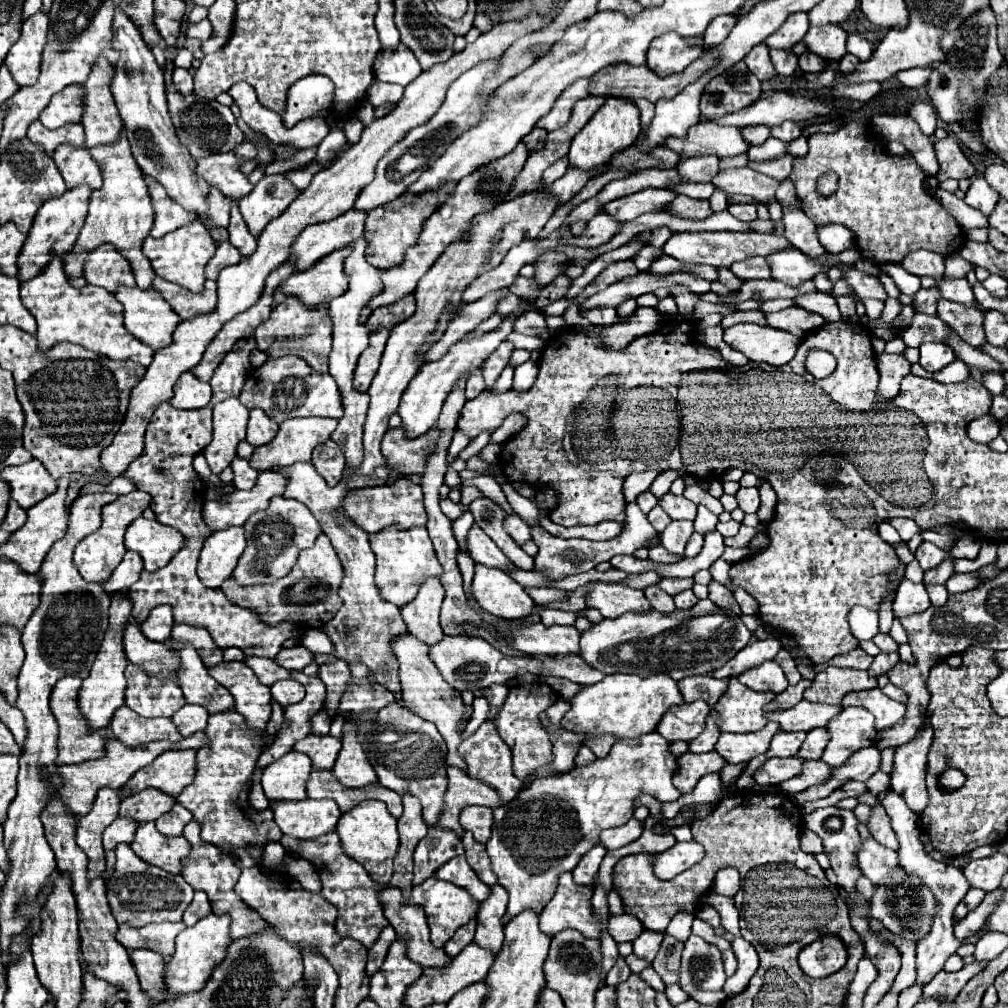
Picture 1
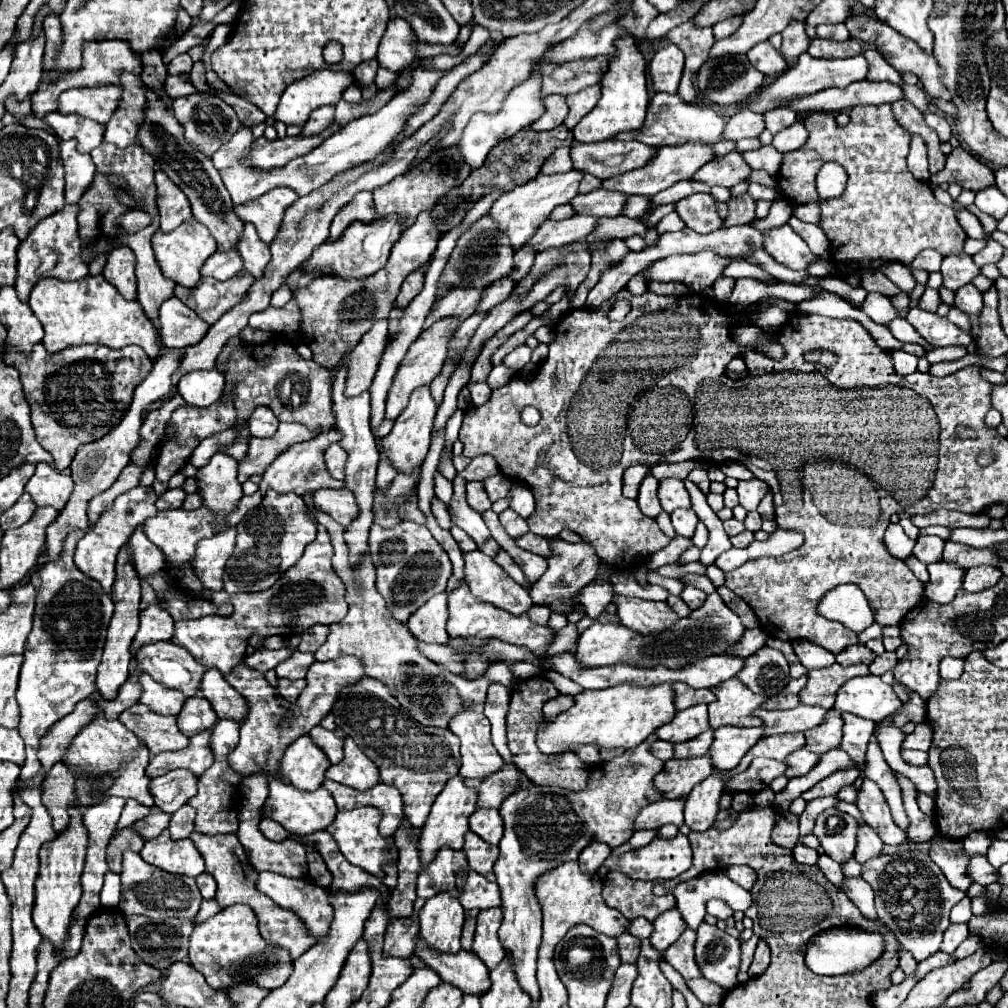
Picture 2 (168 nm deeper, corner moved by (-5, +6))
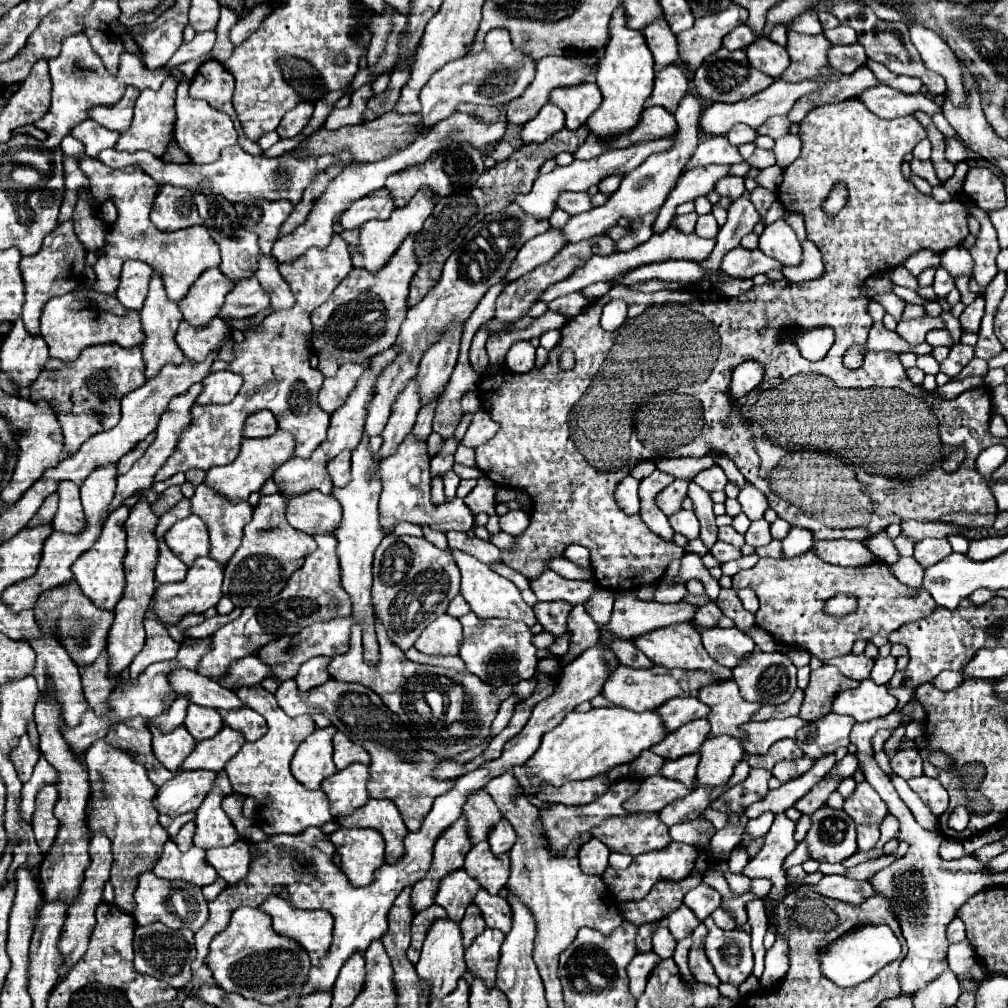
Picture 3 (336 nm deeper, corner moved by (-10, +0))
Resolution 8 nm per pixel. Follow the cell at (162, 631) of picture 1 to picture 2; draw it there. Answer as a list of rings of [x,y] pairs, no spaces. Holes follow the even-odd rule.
[[[149,605],[145,611],[141,611],[141,627],[131,643],[131,655],[135,655],[135,649],[141,649],[147,643],[157,641],[171,641],[173,637],[173,619],[165,609],[159,609],[157,605]]]

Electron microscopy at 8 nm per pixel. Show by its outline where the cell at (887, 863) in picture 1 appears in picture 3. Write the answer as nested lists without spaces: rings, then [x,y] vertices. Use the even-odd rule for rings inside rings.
[[[856,827],[858,831],[858,849],[868,851],[874,849],[878,839],[880,839],[880,829],[878,827]]]

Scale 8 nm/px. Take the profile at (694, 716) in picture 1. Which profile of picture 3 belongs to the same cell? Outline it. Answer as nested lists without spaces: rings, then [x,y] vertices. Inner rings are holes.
[[[696,719],[668,733],[662,743],[652,747],[652,751],[664,755],[664,759],[678,759],[688,753],[696,753],[708,739],[708,733],[710,733],[708,719]]]

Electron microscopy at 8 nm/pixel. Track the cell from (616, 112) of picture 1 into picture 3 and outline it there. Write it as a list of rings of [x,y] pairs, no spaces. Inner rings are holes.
[[[616,9],[616,15],[612,15],[610,23],[610,41],[596,69],[596,85],[602,91],[602,105],[586,121],[586,127],[592,135],[604,141],[624,135],[638,125],[644,111],[644,101],[650,97],[654,85],[652,67],[654,59],[648,45],[644,43],[644,37],[640,35],[640,31],[624,27],[624,11]]]

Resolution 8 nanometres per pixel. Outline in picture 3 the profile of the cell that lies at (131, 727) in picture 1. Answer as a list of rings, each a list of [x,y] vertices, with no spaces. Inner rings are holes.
[[[148,725],[148,729],[152,731],[152,749],[156,759],[170,771],[178,771],[180,763],[192,753],[192,749],[196,747],[194,737],[186,731],[184,725],[176,727],[170,733],[162,733],[156,725]]]

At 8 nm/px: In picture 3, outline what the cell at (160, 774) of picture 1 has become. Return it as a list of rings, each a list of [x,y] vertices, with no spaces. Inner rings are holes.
[[[224,727],[214,737],[200,741],[196,749],[184,759],[184,763],[180,765],[180,771],[206,769],[206,771],[218,773],[220,769],[224,769],[226,761],[240,751],[244,741],[246,741],[244,735],[240,735],[230,727]]]

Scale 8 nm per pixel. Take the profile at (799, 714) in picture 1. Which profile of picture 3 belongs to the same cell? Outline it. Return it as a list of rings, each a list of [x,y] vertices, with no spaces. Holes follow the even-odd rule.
[[[786,717],[786,719],[768,719],[768,721],[748,721],[744,723],[744,731],[746,737],[744,741],[744,749],[746,753],[760,753],[764,755],[776,741],[786,739],[786,737],[796,737],[796,731],[800,727],[808,725],[808,721],[800,719],[800,717]]]

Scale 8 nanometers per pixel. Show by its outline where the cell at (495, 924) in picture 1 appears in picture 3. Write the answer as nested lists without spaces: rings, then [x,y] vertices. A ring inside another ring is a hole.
[[[486,927],[482,935],[466,949],[468,971],[484,977],[488,987],[496,985],[496,967],[500,959],[500,945],[504,941],[504,933],[500,929]]]

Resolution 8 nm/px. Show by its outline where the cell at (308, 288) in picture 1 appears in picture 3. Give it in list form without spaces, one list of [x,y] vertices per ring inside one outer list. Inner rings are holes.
[[[420,191],[420,195],[414,195],[412,201],[408,203],[408,207],[402,209],[394,209],[392,215],[386,221],[368,221],[364,223],[358,231],[358,243],[350,245],[348,243],[348,253],[352,257],[352,265],[358,269],[366,269],[366,271],[380,271],[384,267],[384,263],[388,263],[388,259],[396,253],[396,249],[404,243],[404,239],[412,233],[412,231],[420,231],[424,221],[428,219],[428,215],[434,209],[434,199],[432,195],[428,195],[428,191]]]

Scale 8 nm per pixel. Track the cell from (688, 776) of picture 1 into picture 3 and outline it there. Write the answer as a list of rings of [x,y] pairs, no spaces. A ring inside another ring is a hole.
[[[652,775],[642,781],[638,795],[630,799],[624,807],[628,807],[628,811],[634,811],[634,813],[650,813],[650,811],[658,813],[674,799],[690,795],[696,785],[698,785],[696,781],[692,783],[692,787],[688,787],[676,779],[668,779],[664,775]]]

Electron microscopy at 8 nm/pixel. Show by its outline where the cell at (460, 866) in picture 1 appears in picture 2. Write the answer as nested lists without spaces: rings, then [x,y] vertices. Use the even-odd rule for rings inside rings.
[[[469,871],[467,879],[461,881],[463,883],[463,893],[459,895],[459,903],[465,909],[489,909],[489,907],[499,907],[501,905],[501,893],[497,883],[487,881],[483,875]]]

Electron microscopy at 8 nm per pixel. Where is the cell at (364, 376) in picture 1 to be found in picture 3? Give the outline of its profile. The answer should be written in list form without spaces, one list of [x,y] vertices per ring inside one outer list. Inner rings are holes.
[[[366,359],[364,363],[346,363],[338,369],[334,377],[328,377],[324,381],[320,395],[318,395],[318,403],[326,413],[334,413],[346,403],[348,395],[356,389],[358,379],[370,367],[370,361],[372,359]]]

